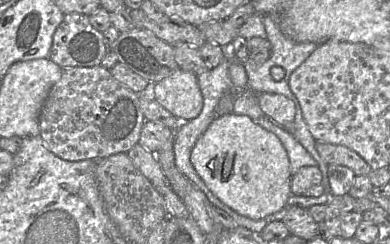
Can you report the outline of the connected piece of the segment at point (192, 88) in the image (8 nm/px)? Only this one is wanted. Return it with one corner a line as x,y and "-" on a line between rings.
179,71
154,85
154,96
162,107
187,121
196,118
203,108
203,96
198,77

